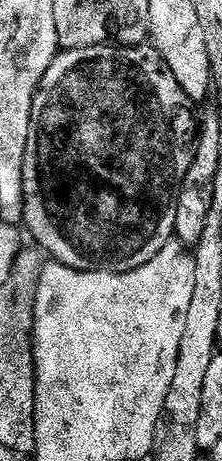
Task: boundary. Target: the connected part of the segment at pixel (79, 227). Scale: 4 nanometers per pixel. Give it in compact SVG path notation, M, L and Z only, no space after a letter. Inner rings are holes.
M114 44L104 46L89 46L75 50L62 50L61 61L46 70L39 82L38 90L32 99L28 113L30 116L29 149L32 151L32 162L38 165L38 170L27 169L24 180L24 196L26 197L27 215L34 218L34 238L39 247L47 246L54 253L55 263L62 263L74 270L107 270L121 273L138 269L152 257L156 256L160 242L171 241L175 237L176 212L178 196L182 183L190 170L194 139L198 130L198 120L195 120L189 98L170 68L161 58L158 51L150 44L145 45L140 56L134 50L117 50Z

